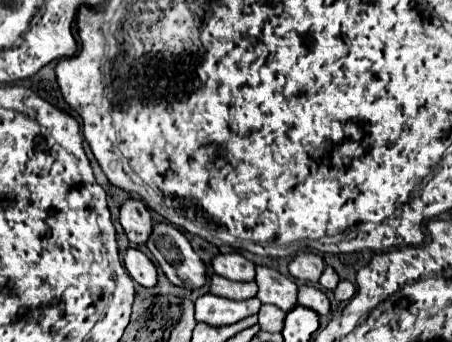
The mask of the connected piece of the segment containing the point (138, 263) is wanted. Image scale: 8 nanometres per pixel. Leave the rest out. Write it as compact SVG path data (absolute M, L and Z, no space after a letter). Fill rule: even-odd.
M128 248L124 258L128 274L144 288L156 286L156 266L150 262L150 258L140 252L138 248Z

